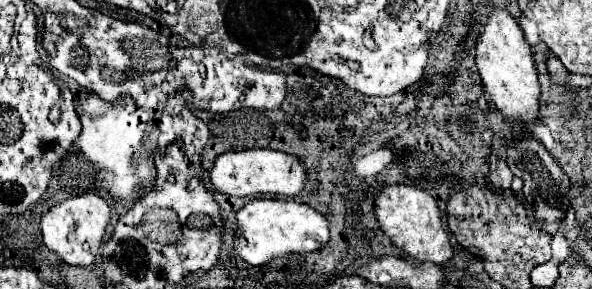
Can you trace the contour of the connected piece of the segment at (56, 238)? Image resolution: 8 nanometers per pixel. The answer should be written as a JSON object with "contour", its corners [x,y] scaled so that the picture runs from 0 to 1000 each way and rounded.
{"contour":[[[142,668],[142,675],[128,675],[128,682],[118,682],[111,696],[91,709],[71,751],[68,799],[71,799],[74,848],[84,869],[91,869],[108,910],[149,924],[149,917],[155,917],[159,889],[169,869],[172,813],[176,813],[182,772],[186,772],[186,716],[182,716],[182,702],[166,675]]]}

